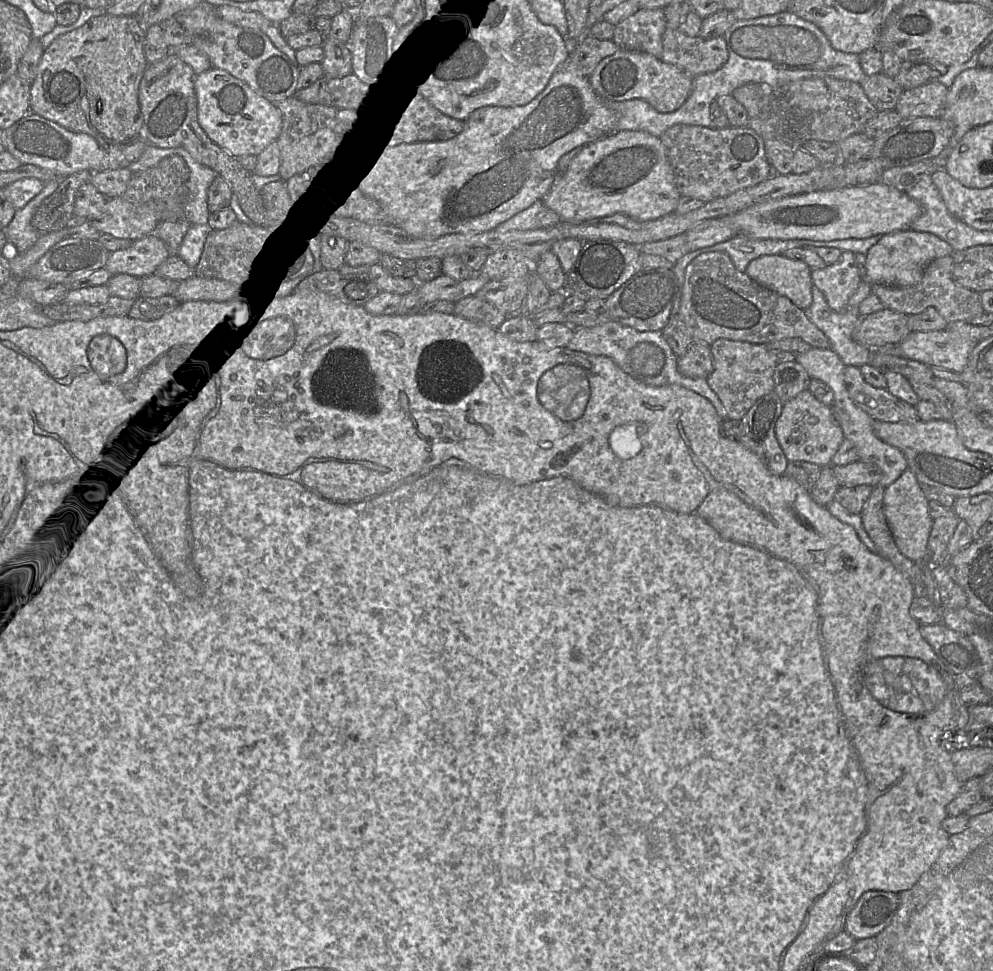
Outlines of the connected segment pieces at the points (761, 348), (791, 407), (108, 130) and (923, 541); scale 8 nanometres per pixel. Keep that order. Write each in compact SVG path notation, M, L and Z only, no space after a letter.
M720 338L710 345L713 371L707 377L730 419L741 420L753 404L774 389L775 362L763 344Z
M805 389L783 403L775 424L775 435L788 461L805 461L824 467L844 440L844 434L830 407L824 405Z
M103 12L82 26L58 36L44 50L30 87L30 111L67 130L94 137L103 147L129 142L142 133L139 87L149 62L144 54L146 28L136 16Z
M908 468L885 488L883 513L887 524L899 551L912 561L922 561L927 558L927 543L933 524L928 502L929 500L923 494L922 485Z

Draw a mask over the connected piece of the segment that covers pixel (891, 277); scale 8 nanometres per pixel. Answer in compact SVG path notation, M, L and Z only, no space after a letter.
M905 229L882 235L865 255L868 283L898 287L913 286L921 281L925 268L932 261L952 253L952 247L932 233Z

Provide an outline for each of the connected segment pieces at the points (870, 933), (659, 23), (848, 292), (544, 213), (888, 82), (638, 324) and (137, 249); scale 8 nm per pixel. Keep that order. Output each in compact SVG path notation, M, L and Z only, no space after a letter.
M872 890L862 894L849 912L844 931L854 939L876 938L888 927L900 905L900 894Z
M638 9L614 26L612 41L621 50L645 52L660 58L665 29L663 9Z
M842 251L837 262L821 269L811 269L813 285L822 292L829 307L836 312L844 312L849 308L849 299L862 281L854 255L851 251Z
M539 200L499 224L495 230L498 232L508 232L512 230L549 229L553 228L560 221L558 214L549 209L543 201Z
M879 72L866 77L860 86L873 106L880 111L893 110L904 89L895 78Z
M673 268L640 270L606 298L607 319L639 331L661 331L671 316L677 290Z
M155 234L147 235L126 249L111 252L105 265L112 274L129 274L136 277L153 275L158 267L171 256L165 244Z

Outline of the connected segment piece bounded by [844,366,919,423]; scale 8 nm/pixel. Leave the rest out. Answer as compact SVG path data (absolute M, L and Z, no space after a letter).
M846 366L844 380L853 403L873 420L890 423L914 423L919 420L914 406L892 395L887 389L868 384L859 367Z

